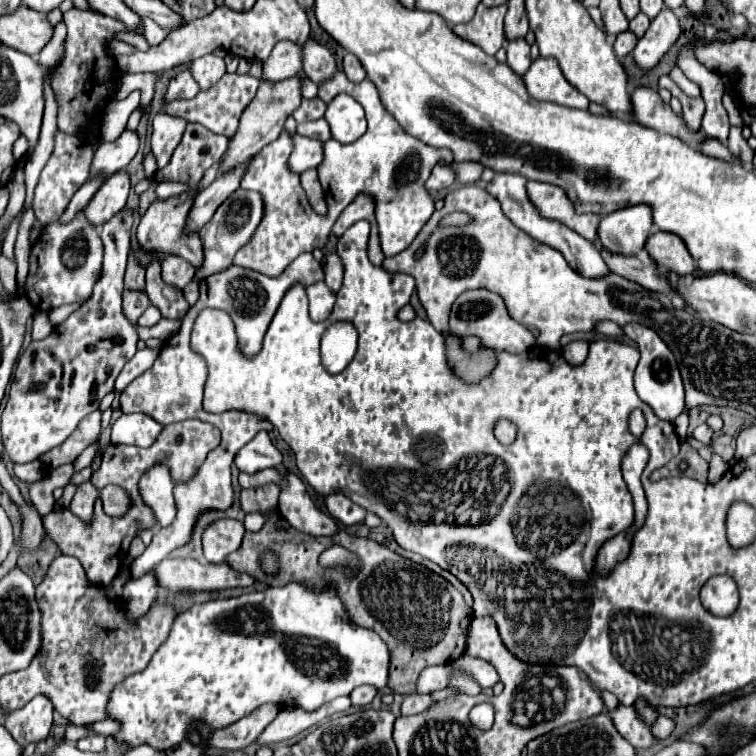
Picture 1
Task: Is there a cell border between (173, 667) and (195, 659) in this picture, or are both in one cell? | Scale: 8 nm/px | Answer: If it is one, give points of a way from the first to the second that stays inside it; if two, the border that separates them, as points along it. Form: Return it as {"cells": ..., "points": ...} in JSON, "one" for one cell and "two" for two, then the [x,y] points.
{"cells":"one","points":[[174,665]]}

